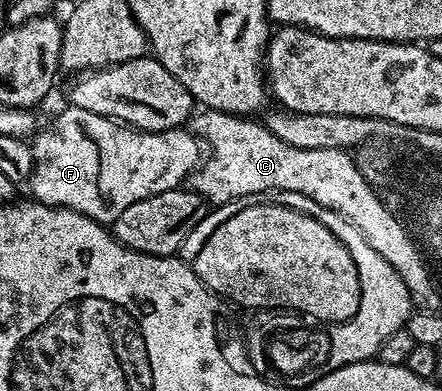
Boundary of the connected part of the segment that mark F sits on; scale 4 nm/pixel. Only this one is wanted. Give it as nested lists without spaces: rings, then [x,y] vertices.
[[[66,106],[66,111],[61,111],[54,121],[54,131],[38,130],[37,134],[32,136],[31,146],[33,149],[33,176],[29,178],[27,184],[28,190],[33,190],[32,198],[38,203],[45,203],[49,207],[66,207],[75,213],[83,213],[87,217],[91,217],[97,223],[112,225],[119,217],[119,213],[123,213],[123,209],[127,209],[130,205],[135,205],[135,201],[143,201],[147,197],[155,197],[155,193],[163,193],[164,191],[176,191],[182,186],[181,183],[190,178],[193,172],[197,170],[203,159],[203,147],[196,135],[189,129],[174,129],[172,131],[138,131],[124,123],[117,122],[116,119],[108,119],[99,113],[91,113],[87,109],[79,109],[78,107]]]

